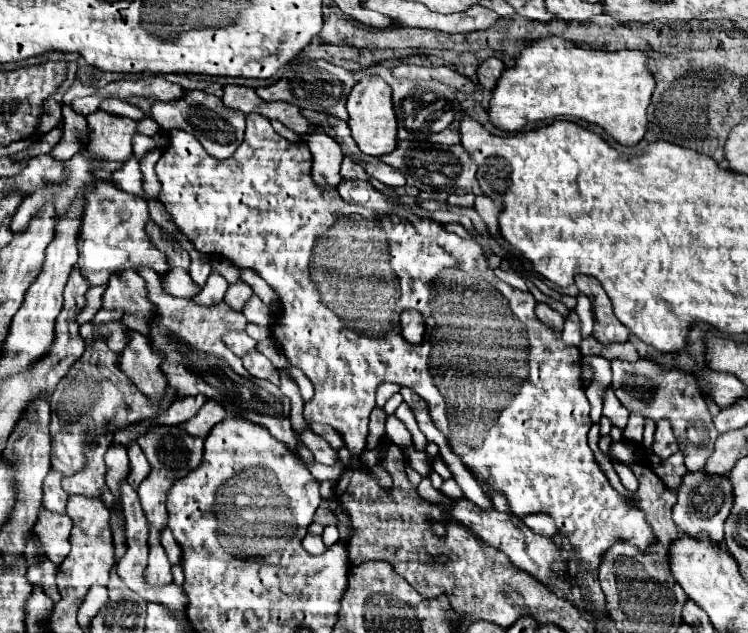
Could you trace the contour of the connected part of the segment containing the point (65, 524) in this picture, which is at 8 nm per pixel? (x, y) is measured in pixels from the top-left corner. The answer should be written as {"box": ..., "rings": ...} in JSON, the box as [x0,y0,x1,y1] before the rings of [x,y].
{"box":[34,509,72,567],"rings":[[[40,509],[38,511],[38,521],[34,525],[36,535],[40,537],[44,545],[46,557],[58,567],[66,555],[70,553],[69,536],[72,529],[71,519],[62,514],[52,513],[48,510]]]}

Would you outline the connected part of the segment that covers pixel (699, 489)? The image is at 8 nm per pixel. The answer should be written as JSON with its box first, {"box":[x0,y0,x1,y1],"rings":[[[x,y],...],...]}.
{"box":[674,473,732,545],"rings":[[[686,473],[682,485],[678,487],[678,503],[674,505],[674,523],[690,537],[706,533],[714,545],[724,545],[724,521],[732,509],[732,485],[728,477],[706,477],[706,473]]]}

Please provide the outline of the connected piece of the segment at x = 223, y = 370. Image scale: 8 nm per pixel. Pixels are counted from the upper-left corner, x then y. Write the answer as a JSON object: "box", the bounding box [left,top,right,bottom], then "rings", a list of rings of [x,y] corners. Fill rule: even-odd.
{"box":[138,269,298,457],"rings":[[[140,269],[138,273],[146,279],[150,301],[154,301],[154,307],[158,309],[150,341],[154,347],[166,353],[162,373],[168,377],[168,385],[174,385],[178,389],[178,399],[186,395],[206,395],[208,399],[216,399],[224,405],[228,415],[236,415],[240,419],[248,419],[266,427],[272,433],[272,437],[282,441],[290,449],[290,453],[298,457],[296,437],[290,427],[288,397],[284,397],[282,391],[270,381],[252,377],[244,369],[242,359],[230,353],[226,345],[222,345],[222,333],[228,329],[244,331],[248,323],[246,317],[240,311],[234,311],[224,301],[206,307],[188,299],[170,297],[168,293],[164,293],[160,277],[156,273],[150,273],[150,269]]]}

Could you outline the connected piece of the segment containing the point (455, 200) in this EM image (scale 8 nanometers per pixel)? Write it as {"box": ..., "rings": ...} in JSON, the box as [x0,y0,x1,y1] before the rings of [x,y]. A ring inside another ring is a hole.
{"box":[448,193,474,207],"rings":[[[466,193],[466,195],[448,195],[448,203],[450,205],[458,205],[458,207],[472,207],[474,205],[474,195]]]}

